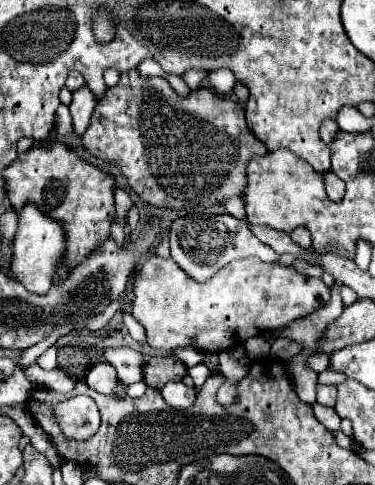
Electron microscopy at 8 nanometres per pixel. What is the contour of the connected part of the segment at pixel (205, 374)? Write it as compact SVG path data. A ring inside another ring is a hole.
M200 363L192 368L188 369L189 375L194 381L196 387L202 387L202 383L208 379L212 372L207 368L204 363Z

